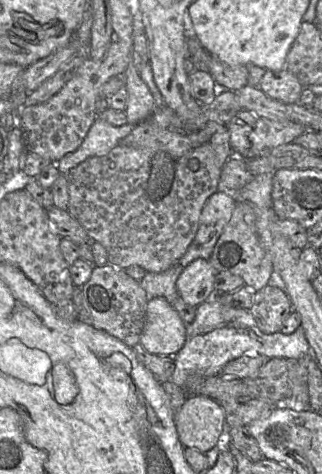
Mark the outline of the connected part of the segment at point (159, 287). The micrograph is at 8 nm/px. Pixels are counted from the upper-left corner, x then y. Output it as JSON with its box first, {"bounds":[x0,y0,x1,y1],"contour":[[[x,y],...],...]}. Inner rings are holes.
{"bounds":[139,264,183,302],"contour":[[[175,264],[168,270],[161,273],[147,272],[139,281],[146,292],[146,298],[165,298],[168,302],[173,302],[178,298],[176,282],[183,270],[179,264]]]}

